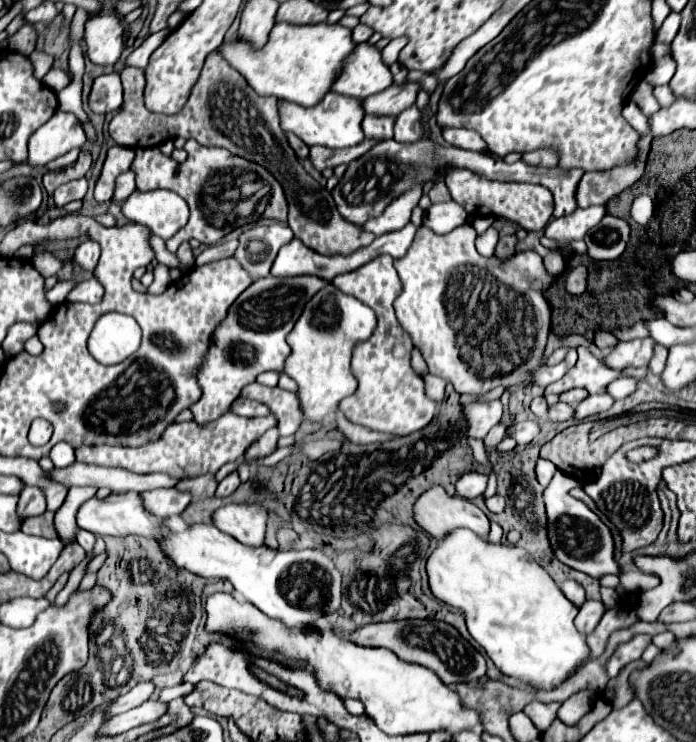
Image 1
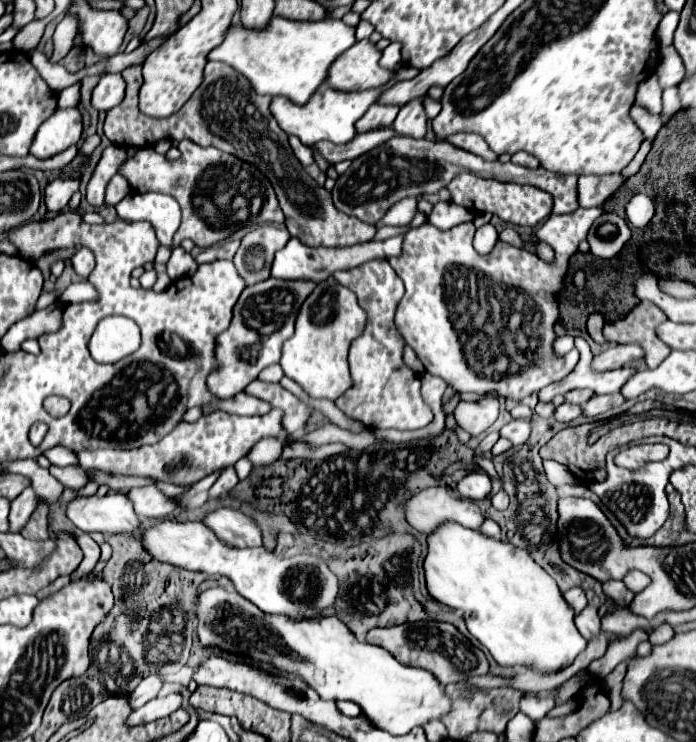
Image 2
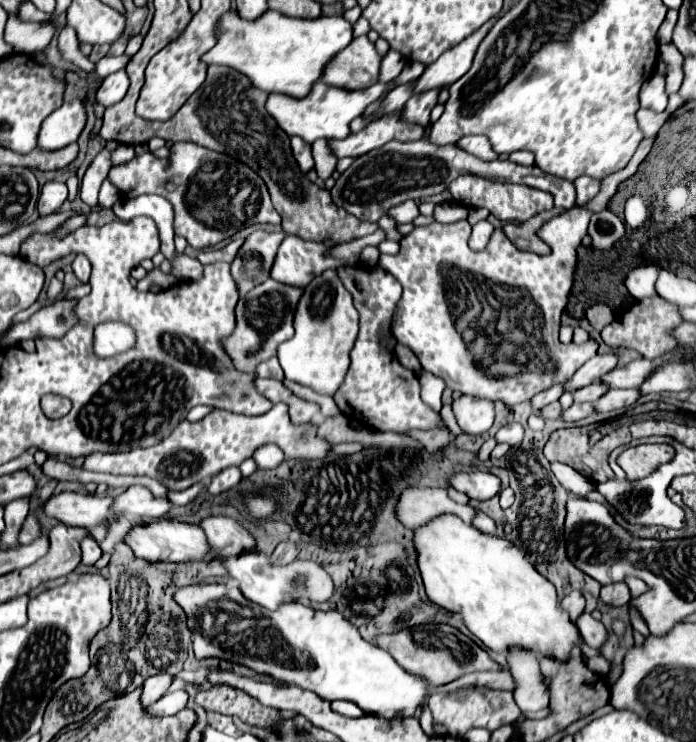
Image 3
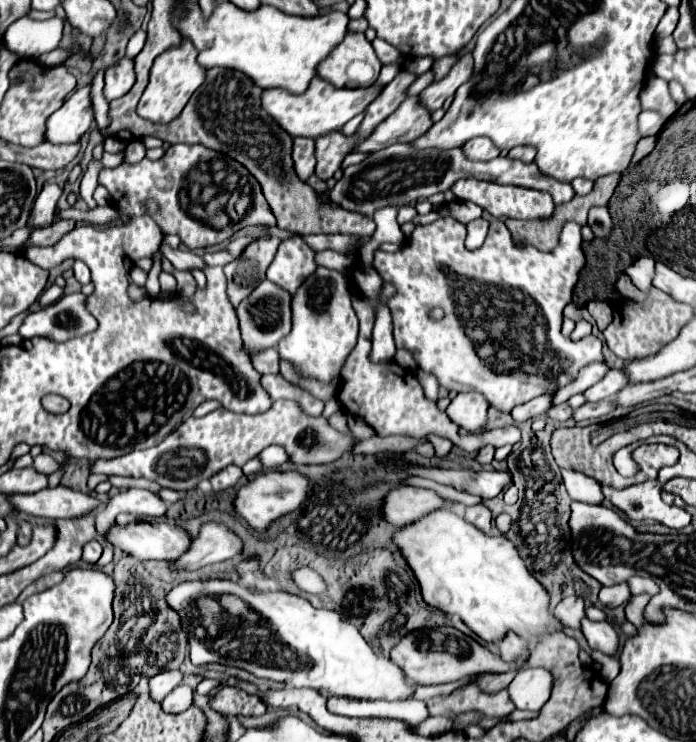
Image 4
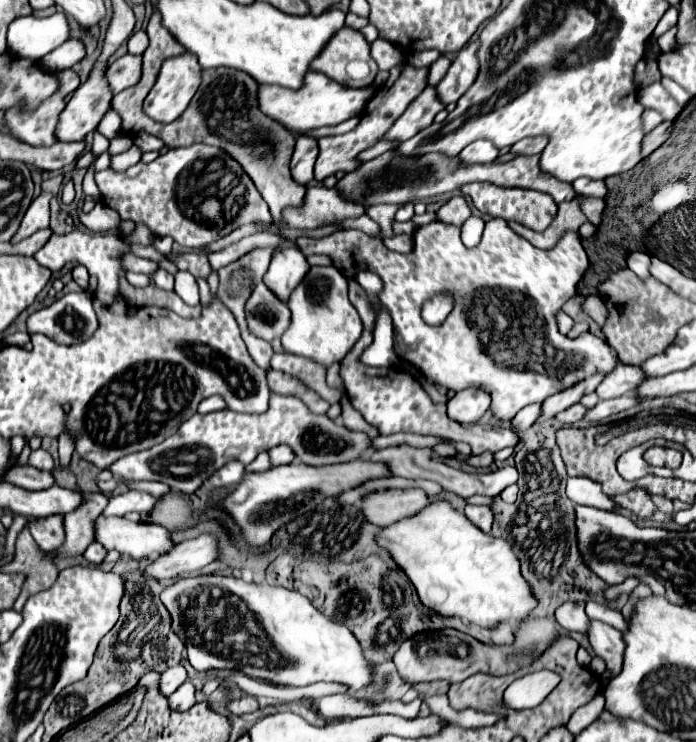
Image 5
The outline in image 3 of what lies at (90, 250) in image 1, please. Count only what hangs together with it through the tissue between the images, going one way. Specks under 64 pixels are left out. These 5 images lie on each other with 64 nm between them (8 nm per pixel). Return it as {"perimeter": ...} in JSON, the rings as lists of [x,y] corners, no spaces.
{"perimeter":[[[76,256],[74,262],[72,262],[72,268],[74,268],[76,278],[86,284],[88,278],[90,278],[90,268],[92,268],[92,266],[88,264],[88,258],[86,258],[86,256]]]}

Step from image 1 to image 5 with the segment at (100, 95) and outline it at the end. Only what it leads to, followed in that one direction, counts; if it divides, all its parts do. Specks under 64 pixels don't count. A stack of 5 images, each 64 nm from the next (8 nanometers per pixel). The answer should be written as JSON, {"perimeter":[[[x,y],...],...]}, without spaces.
{"perimeter":[[[126,54],[116,62],[112,62],[106,72],[114,94],[138,84],[140,74],[142,74],[142,56],[132,56],[132,54]]]}

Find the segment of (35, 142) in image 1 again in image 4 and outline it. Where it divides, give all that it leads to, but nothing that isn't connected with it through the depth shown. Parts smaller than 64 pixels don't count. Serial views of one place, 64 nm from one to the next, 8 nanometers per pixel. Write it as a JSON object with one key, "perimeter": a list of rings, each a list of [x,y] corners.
{"perimeter":[[[92,84],[78,88],[70,94],[60,110],[56,110],[48,120],[46,140],[52,144],[70,144],[78,142],[80,136],[94,122],[94,106],[90,96]]]}

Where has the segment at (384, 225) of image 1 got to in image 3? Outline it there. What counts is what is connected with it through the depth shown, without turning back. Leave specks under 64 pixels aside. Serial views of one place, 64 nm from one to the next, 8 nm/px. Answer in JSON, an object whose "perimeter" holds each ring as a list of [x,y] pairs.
{"perimeter":[[[404,202],[404,204],[398,204],[396,208],[392,208],[388,214],[390,214],[398,224],[406,224],[406,222],[412,222],[420,212],[418,212],[416,202]]]}

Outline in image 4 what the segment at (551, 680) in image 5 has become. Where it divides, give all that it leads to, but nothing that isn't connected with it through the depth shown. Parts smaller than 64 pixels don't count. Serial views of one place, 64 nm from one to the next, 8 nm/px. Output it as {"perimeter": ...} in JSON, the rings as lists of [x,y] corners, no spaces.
{"perimeter":[[[528,668],[516,674],[508,686],[510,700],[518,710],[540,710],[550,698],[554,676],[544,668]]]}

